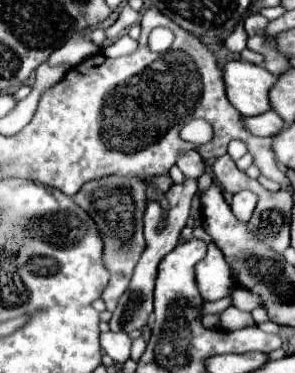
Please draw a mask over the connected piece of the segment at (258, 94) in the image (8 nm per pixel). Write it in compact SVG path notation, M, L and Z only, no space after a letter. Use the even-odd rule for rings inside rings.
M243 60L227 62L223 72L227 98L243 116L259 116L271 110L269 90L277 82L275 74L267 72L263 66Z

